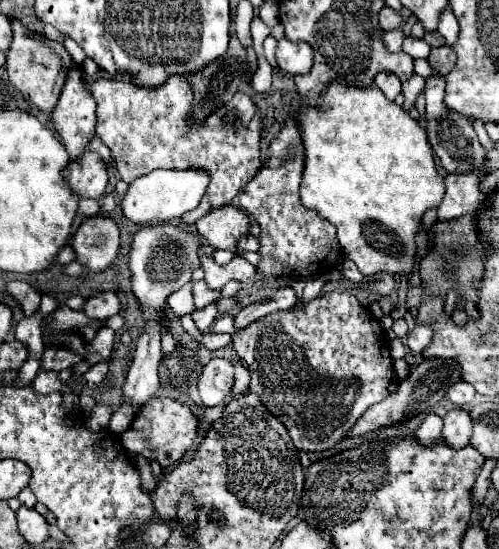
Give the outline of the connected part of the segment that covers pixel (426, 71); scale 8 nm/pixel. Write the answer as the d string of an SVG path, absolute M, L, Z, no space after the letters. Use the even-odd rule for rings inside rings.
M426 59L414 60L414 72L424 79L438 74L438 72L430 66L429 62Z

